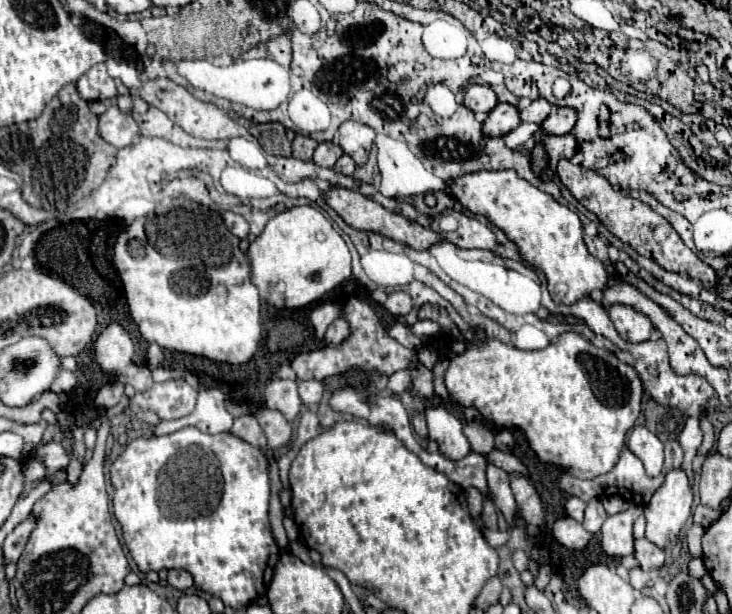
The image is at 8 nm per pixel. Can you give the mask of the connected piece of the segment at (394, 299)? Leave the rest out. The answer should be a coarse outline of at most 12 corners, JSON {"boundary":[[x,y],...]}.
{"boundary":[[404,290],[390,292],[384,308],[394,316],[412,310],[412,298]]}

